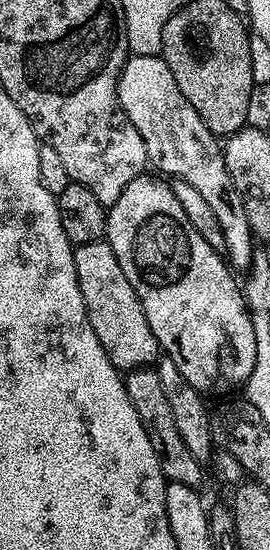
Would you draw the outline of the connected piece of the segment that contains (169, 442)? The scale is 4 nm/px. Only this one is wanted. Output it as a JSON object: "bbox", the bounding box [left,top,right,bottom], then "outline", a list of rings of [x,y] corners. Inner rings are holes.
{"bbox":[125,367,203,489],"outline":[[[147,367],[144,369],[132,369],[125,374],[126,390],[128,399],[132,399],[132,407],[136,407],[136,415],[140,415],[140,423],[144,423],[144,431],[148,431],[148,439],[152,439],[152,451],[158,453],[162,474],[166,476],[167,482],[175,481],[184,483],[188,487],[198,489],[202,481],[203,462],[184,444],[179,429],[176,427],[176,418],[172,415],[172,406],[168,404],[168,394],[164,392],[164,383],[160,383],[160,375],[157,368]]]}

